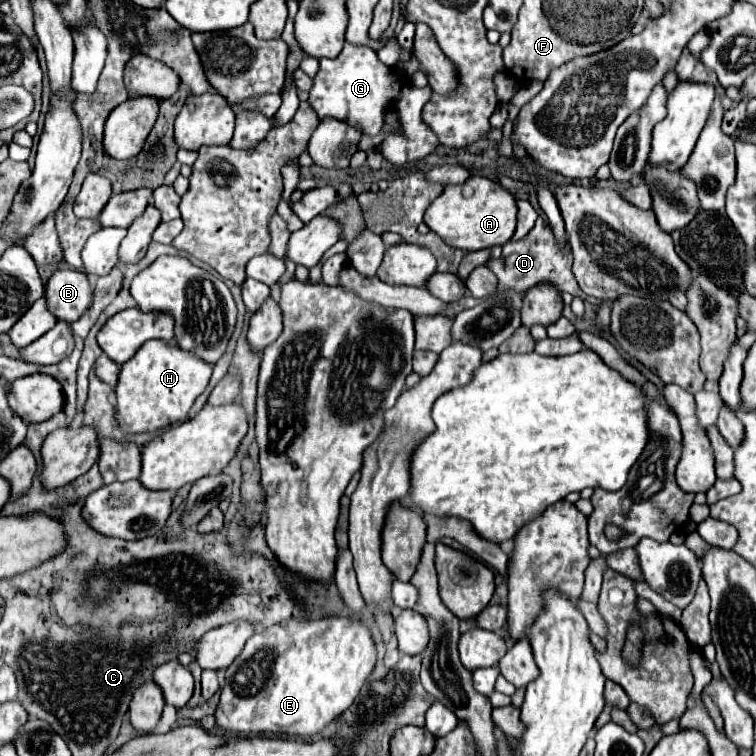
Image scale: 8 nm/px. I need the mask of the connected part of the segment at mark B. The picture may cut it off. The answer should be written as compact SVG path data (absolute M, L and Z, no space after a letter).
M55 271L45 287L49 311L67 323L77 321L93 303L93 285L81 271Z

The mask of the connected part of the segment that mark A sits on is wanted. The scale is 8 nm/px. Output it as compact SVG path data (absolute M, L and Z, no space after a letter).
M473 175L463 185L445 187L443 193L427 207L425 223L447 245L463 251L479 251L485 247L505 245L515 233L515 215L515 197L507 189L487 177Z

